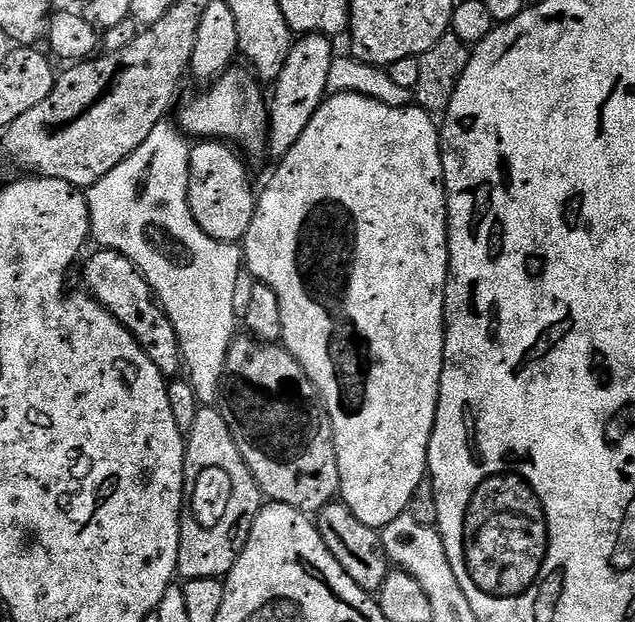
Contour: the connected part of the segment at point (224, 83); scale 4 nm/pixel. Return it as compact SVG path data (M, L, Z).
M237 68L226 69L212 84L202 88L205 90L198 97L191 98L182 107L179 128L190 138L197 137L193 139L220 139L240 147L246 154L264 154L267 149L269 132L267 97L266 94L265 97L261 94L260 87L262 86L248 68Z

